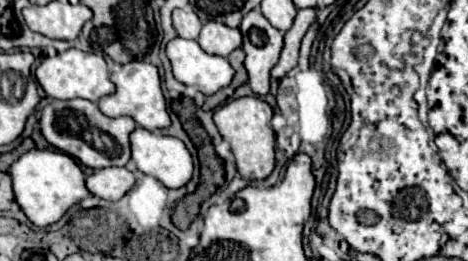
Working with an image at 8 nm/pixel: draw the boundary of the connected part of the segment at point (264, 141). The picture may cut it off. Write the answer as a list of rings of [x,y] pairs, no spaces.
[[[243,96],[231,100],[223,108],[217,108],[213,120],[221,132],[221,136],[231,144],[231,152],[237,162],[237,172],[251,182],[265,180],[275,168],[275,132],[271,128],[273,110],[267,102],[257,96]]]

